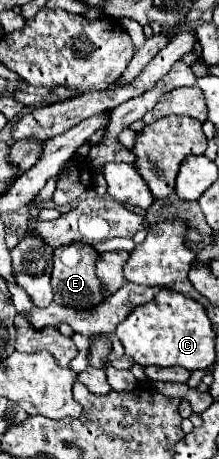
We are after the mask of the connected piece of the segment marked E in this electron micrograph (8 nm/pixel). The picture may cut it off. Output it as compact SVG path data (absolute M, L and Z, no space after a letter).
M68 244L54 250L54 270L52 270L52 288L54 288L54 302L76 310L92 310L106 300L104 282L96 276L96 264L100 260L100 252L86 244Z

